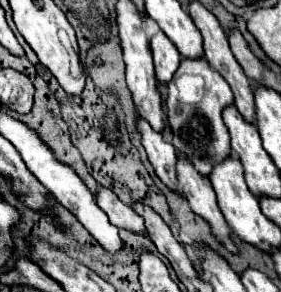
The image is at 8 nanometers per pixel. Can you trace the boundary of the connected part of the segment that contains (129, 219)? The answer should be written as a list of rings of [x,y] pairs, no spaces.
[[[100,187],[98,195],[96,195],[96,203],[108,215],[110,223],[116,225],[118,229],[128,229],[128,231],[148,237],[148,231],[144,227],[144,219],[132,207],[124,205],[110,189]]]

